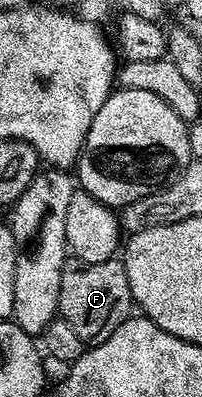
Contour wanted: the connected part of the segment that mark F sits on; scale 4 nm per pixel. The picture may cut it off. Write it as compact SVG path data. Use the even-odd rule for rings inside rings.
M114 257L102 264L77 261L63 269L63 281L59 281L59 315L67 321L67 325L71 325L71 329L75 329L75 333L79 333L79 341L89 347L98 347L103 341L107 341L111 333L115 333L115 329L119 329L119 325L130 318L132 311L129 310L134 310L134 307L131 285L127 281L127 269L120 258Z

